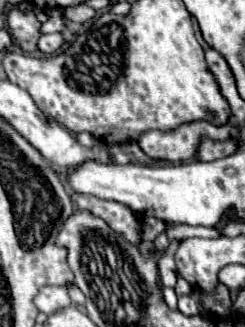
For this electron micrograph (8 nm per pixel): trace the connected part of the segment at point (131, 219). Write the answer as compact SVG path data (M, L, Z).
M72 193L72 201L76 203L76 209L80 211L86 209L92 215L104 219L108 227L114 233L122 235L128 243L132 245L140 243L140 217L130 207L116 201L96 199L94 195L84 195L84 193Z

